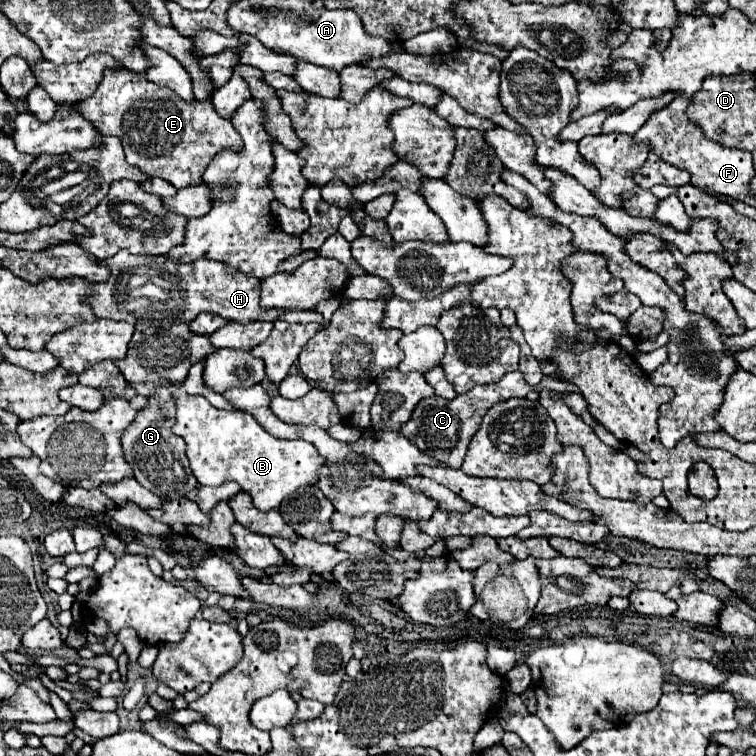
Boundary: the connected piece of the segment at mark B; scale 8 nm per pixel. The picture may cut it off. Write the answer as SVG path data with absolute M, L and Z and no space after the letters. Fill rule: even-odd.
M168 380L130 386L142 396L152 394L158 388L166 388L174 394L178 412L172 430L186 440L186 456L198 484L220 486L234 480L246 494L250 494L258 510L268 512L272 508L278 508L280 502L288 494L296 492L300 486L312 486L318 482L316 470L324 464L324 458L310 442L274 438L252 418L252 414L240 410L218 410L204 396L190 396L180 386L174 386Z

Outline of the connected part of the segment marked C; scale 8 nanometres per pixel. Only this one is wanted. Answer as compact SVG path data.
M516 370L516 372L508 372L504 374L504 378L496 384L488 384L488 386L474 386L470 392L456 396L454 400L444 400L440 396L432 396L422 400L416 410L412 412L410 422L406 422L400 430L400 434L404 438L408 438L410 442L414 442L422 452L438 458L440 462L448 464L450 468L460 468L468 444L472 440L472 436L478 432L480 422L484 418L484 414L496 404L496 402L504 402L508 398L526 398L526 394L532 388L524 382L524 376Z

